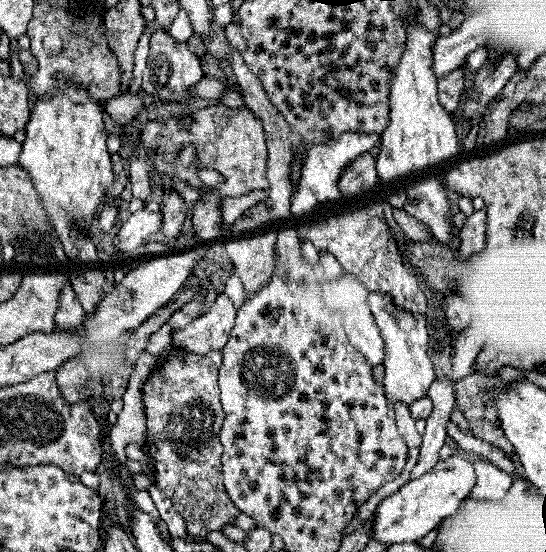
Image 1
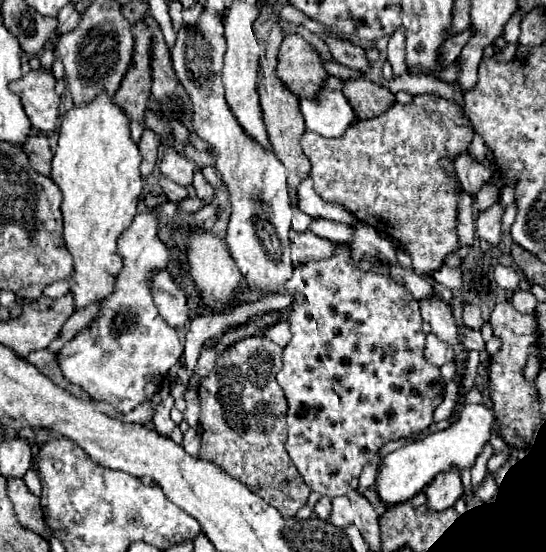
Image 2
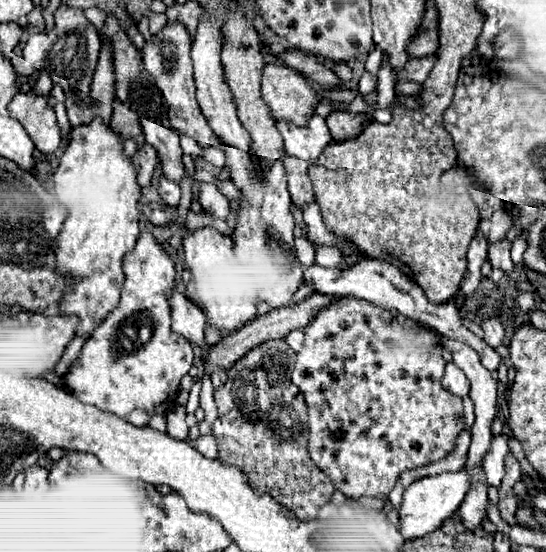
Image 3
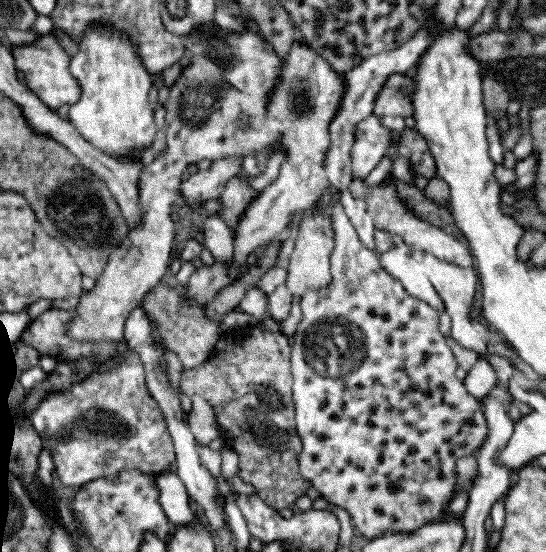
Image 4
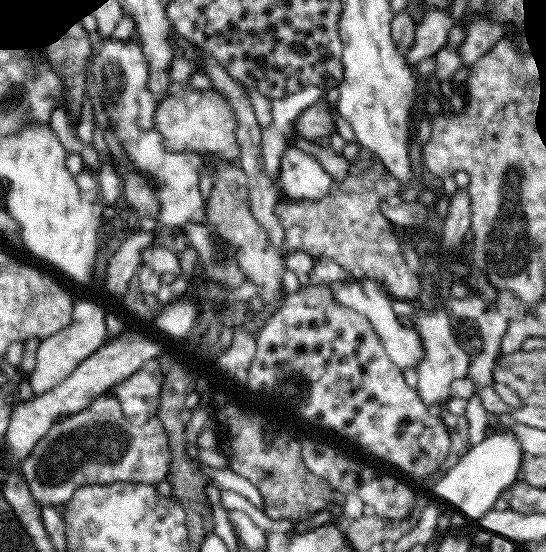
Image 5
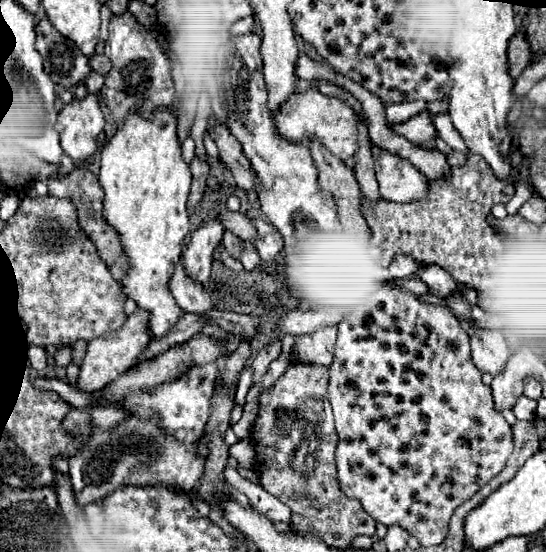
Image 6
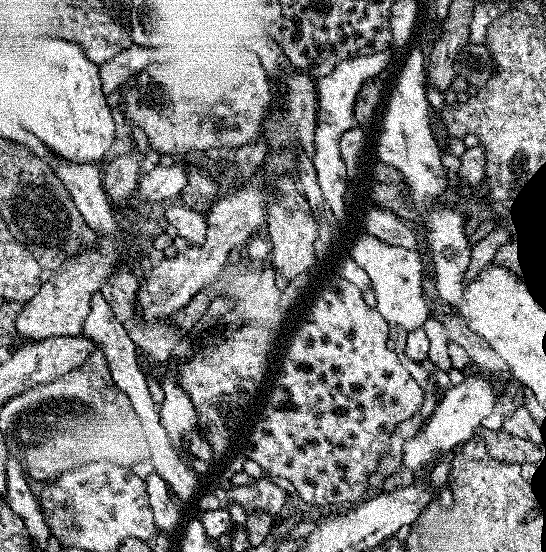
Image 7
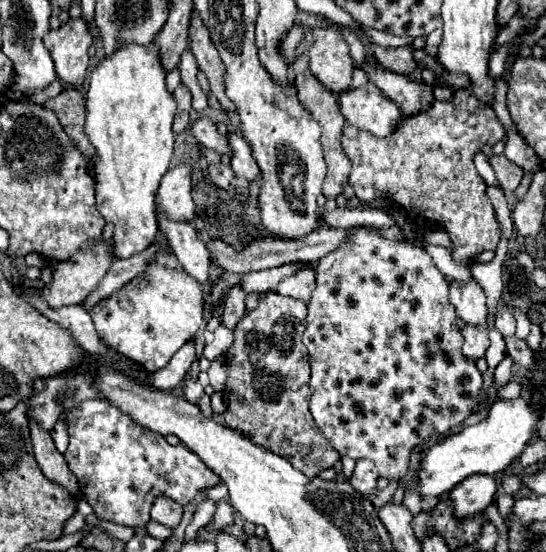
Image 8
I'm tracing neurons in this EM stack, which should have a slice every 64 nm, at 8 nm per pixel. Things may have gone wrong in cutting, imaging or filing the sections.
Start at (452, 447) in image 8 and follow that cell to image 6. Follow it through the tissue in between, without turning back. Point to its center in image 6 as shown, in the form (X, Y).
(525, 506)

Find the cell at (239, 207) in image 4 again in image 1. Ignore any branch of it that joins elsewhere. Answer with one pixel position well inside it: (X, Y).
(175, 211)

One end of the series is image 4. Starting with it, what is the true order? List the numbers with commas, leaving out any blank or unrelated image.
4, 7, 1, 5, 6, 8, 2, 3

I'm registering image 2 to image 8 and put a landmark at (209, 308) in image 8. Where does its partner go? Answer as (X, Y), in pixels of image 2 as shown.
(182, 348)

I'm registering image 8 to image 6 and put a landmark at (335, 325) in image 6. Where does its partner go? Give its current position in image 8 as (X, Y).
(314, 255)

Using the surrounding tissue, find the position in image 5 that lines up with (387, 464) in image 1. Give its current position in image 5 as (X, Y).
(435, 449)

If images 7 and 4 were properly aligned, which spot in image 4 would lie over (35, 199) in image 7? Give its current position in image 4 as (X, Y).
(77, 204)

